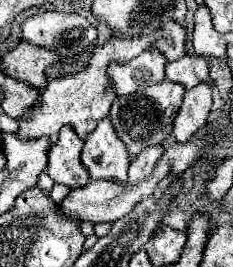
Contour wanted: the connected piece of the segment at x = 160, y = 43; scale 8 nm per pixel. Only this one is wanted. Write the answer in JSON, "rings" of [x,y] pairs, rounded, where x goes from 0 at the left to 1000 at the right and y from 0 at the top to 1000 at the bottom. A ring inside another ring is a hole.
{"rings":[[[725,67],[725,82],[708,90],[708,135],[691,150],[674,150],[674,180],[708,202],[708,217],[725,232],[768,225],[777,210],[794,210],[794,97],[777,97],[768,82],[751,82],[742,67]]]}

